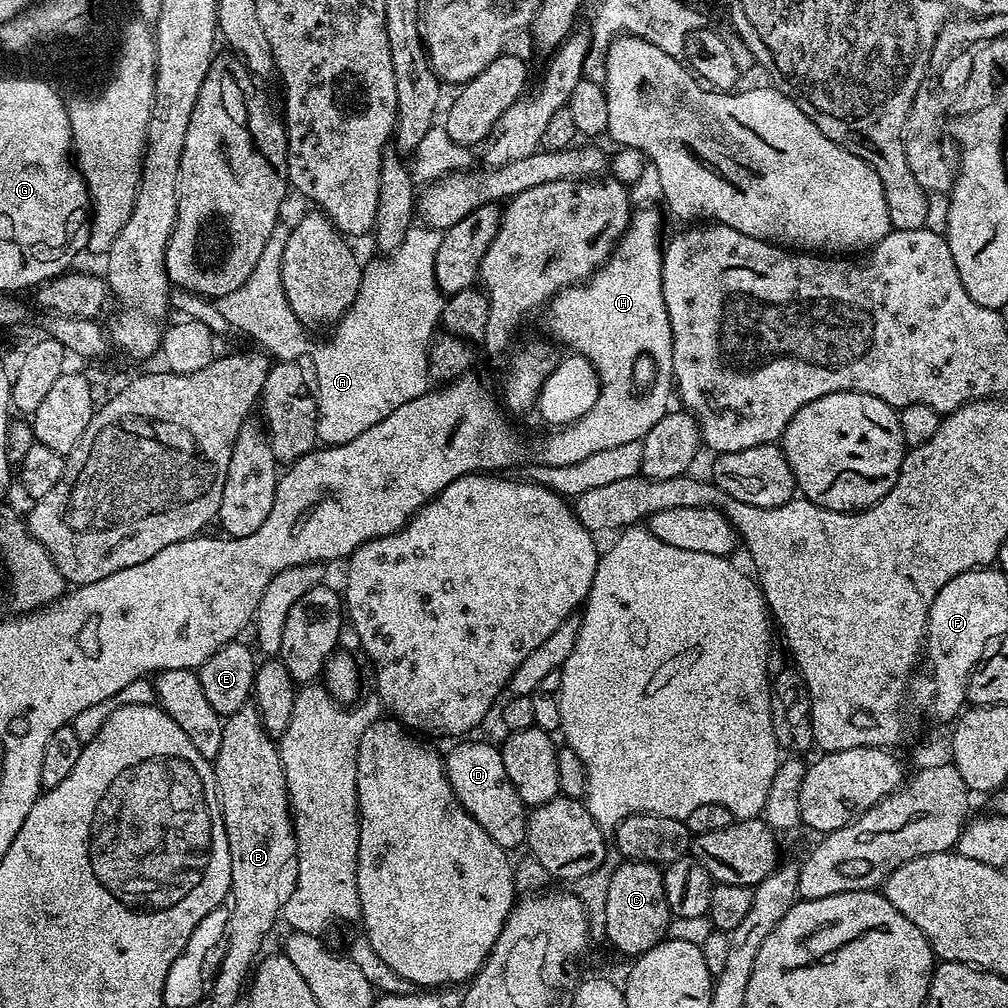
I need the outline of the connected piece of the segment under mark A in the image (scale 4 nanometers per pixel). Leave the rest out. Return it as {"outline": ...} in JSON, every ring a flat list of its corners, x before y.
{"outline":[[412,226,405,234,404,240,382,260,378,261,372,268,372,284,368,282,361,283,358,294,354,298,354,302,350,306,350,310,346,310,346,314,341,316,340,321,331,329,330,335,332,340,325,342,321,348,313,347,310,353,310,361,312,360,312,368,316,371,316,380,314,376,314,395,316,397,316,434,319,443,324,446,334,444,345,444,354,438,358,438,358,434,362,434,366,430,370,430,370,426,378,426,378,422,382,422,382,418,386,418,390,414,394,414,394,410,398,410,398,406,406,406,406,402,410,402,414,398,418,398,423,392,429,391,430,379,428,375,428,350,432,344,433,336,436,332,437,324,440,321,440,315,443,313,446,297,441,292,440,287,436,284,434,278,434,254,438,254,438,245,442,243,442,232,438,228,430,228,427,226]]}

